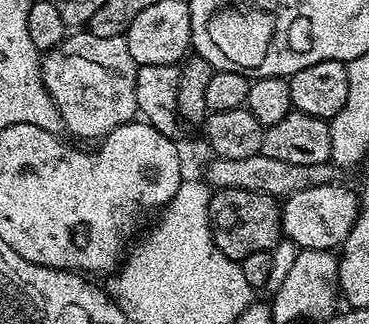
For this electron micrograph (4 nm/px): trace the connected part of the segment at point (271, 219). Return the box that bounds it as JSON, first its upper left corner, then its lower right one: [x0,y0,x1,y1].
[210,188,282,260]

